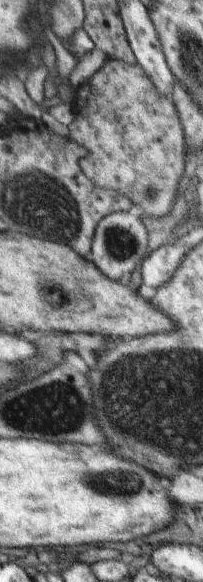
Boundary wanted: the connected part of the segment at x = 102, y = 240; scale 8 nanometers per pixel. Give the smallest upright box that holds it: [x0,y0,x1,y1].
[88,209,148,280]

